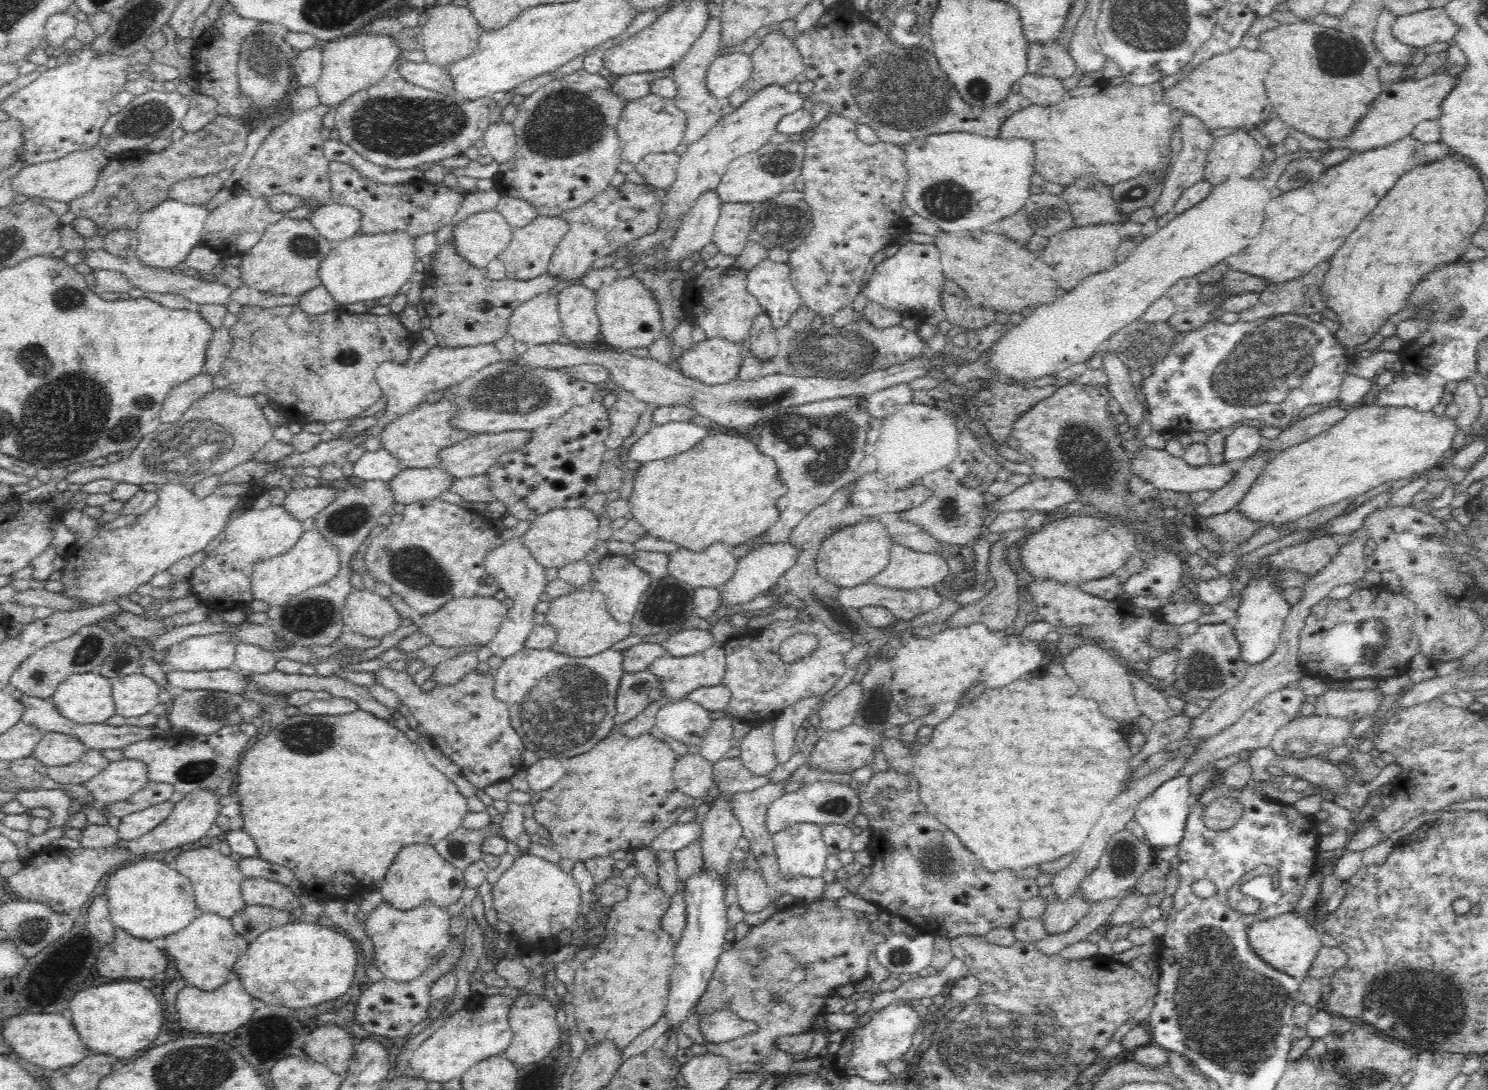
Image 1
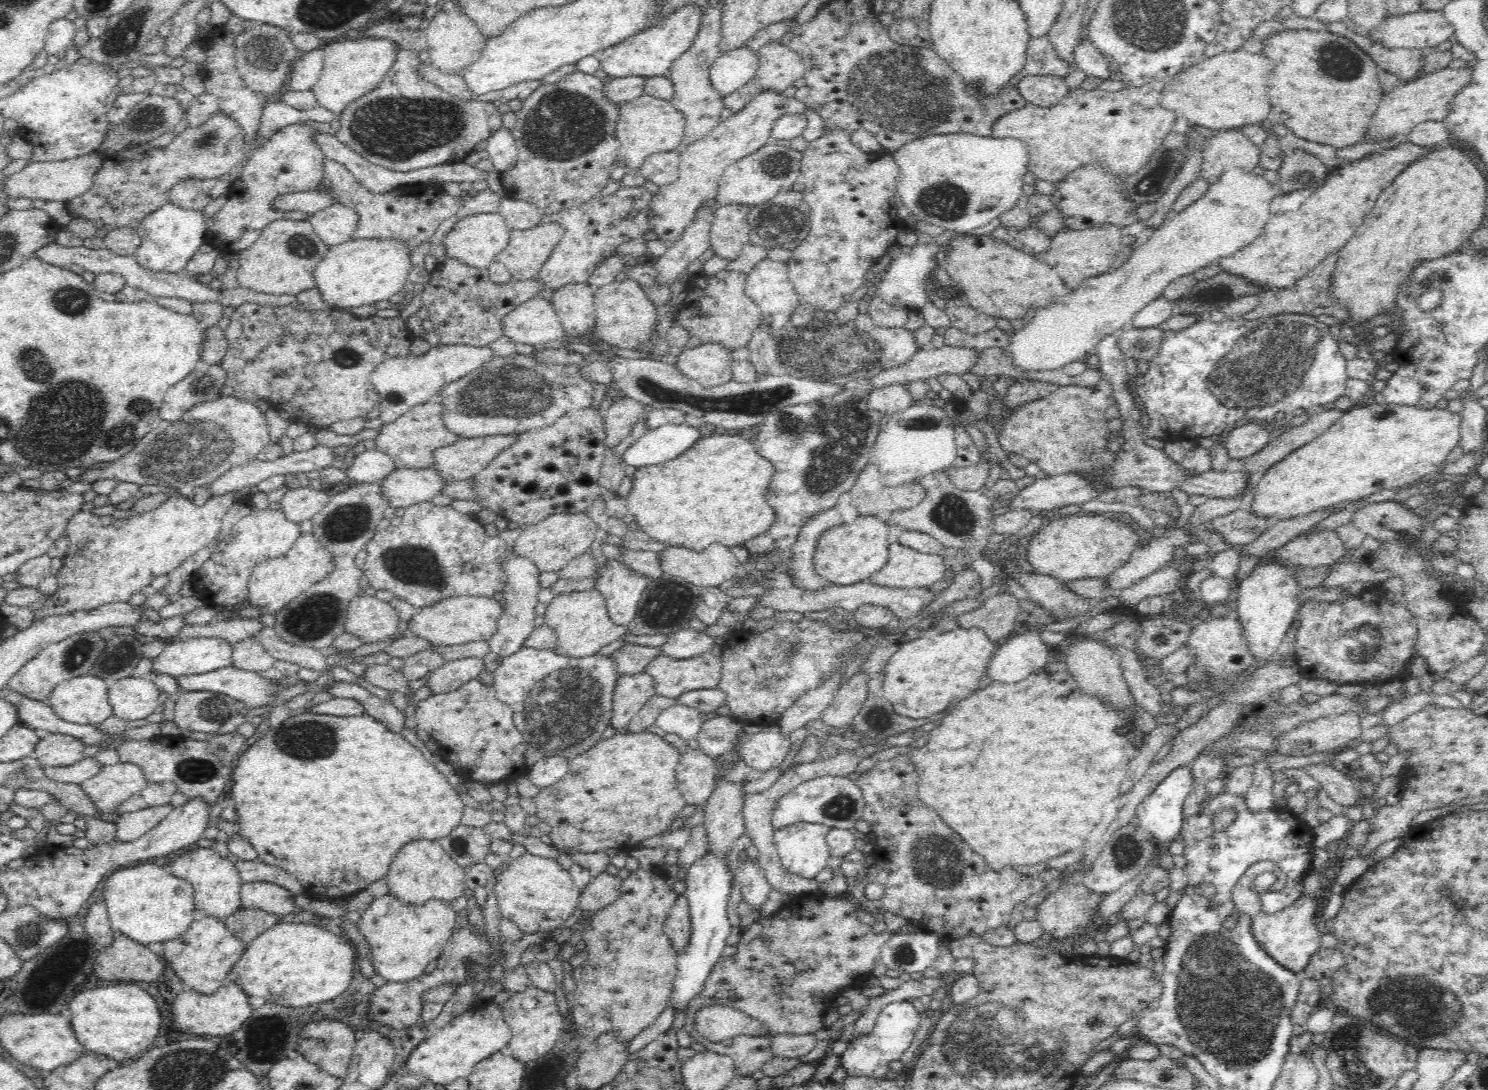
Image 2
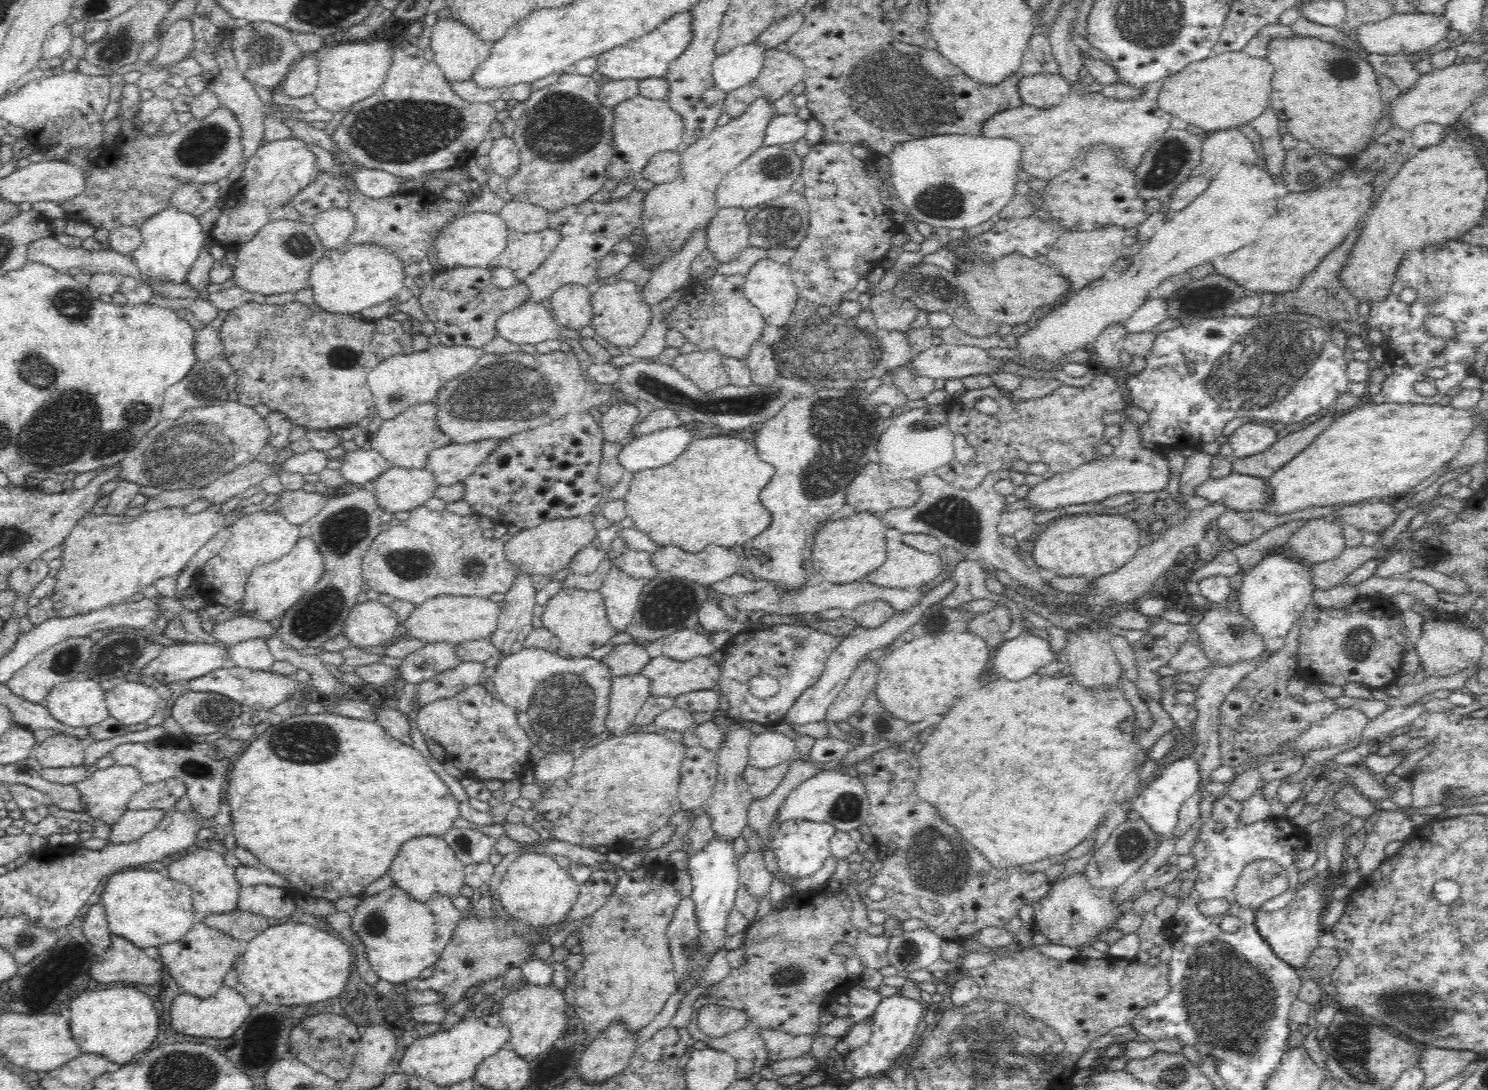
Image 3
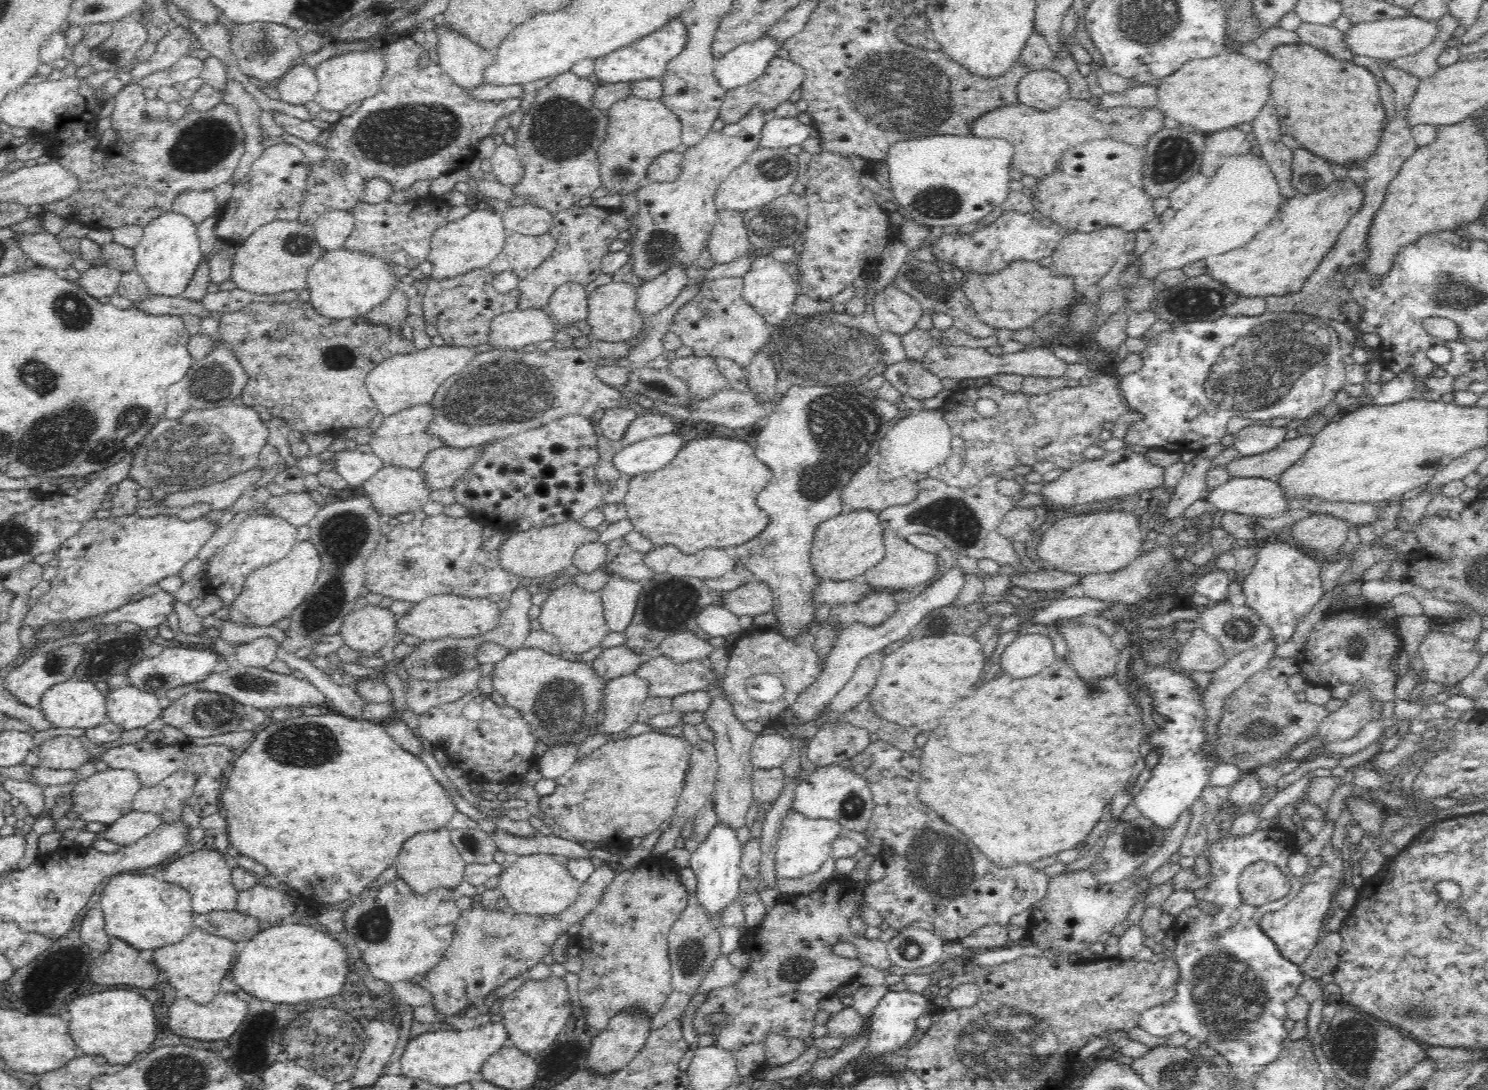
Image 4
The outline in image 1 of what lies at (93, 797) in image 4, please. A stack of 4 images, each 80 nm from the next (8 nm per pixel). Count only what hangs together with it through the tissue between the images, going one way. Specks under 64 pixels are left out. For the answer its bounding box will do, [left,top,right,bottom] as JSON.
[83,758,151,806]

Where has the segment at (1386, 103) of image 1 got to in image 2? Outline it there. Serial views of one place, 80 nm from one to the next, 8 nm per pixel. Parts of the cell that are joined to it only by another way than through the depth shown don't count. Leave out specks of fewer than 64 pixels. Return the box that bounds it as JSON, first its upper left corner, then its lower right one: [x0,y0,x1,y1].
[1366,64,1472,140]

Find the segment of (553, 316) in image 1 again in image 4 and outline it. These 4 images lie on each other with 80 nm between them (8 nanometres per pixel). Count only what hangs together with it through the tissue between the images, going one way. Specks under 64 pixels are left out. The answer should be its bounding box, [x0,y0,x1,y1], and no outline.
[488,309,557,350]

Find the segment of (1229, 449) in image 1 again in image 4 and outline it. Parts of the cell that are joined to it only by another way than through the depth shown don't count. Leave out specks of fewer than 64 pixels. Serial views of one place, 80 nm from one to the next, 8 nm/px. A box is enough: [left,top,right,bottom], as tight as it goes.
[1232,425,1287,457]

